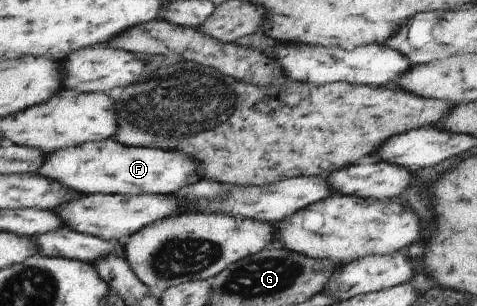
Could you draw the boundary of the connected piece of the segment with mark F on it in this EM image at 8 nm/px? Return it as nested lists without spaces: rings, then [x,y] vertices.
[[[111,138],[97,142],[86,142],[82,145],[56,150],[45,154],[46,159],[39,170],[33,174],[57,181],[72,191],[83,194],[120,194],[127,196],[139,195],[170,195],[175,194],[179,189],[186,187],[201,179],[198,175],[198,161],[187,157],[187,154],[180,150],[161,150],[158,148],[143,148],[136,146],[125,146]]]

